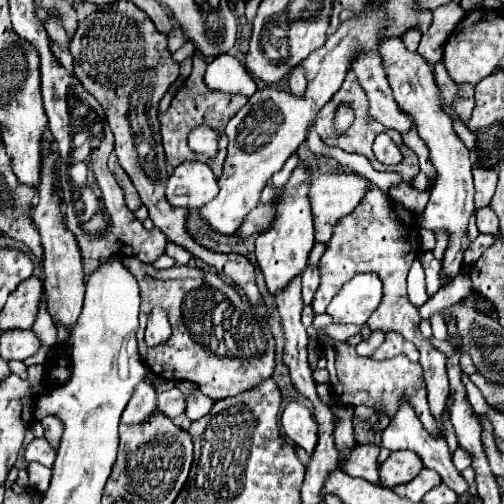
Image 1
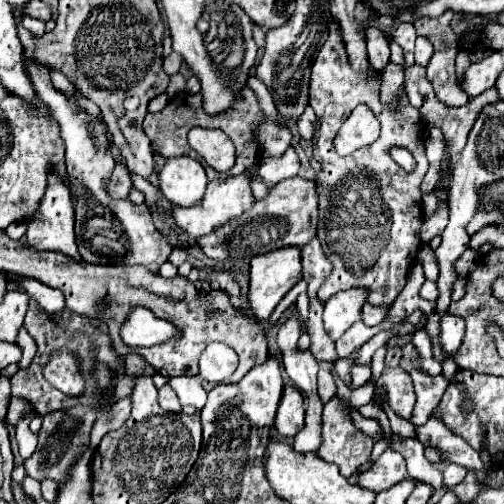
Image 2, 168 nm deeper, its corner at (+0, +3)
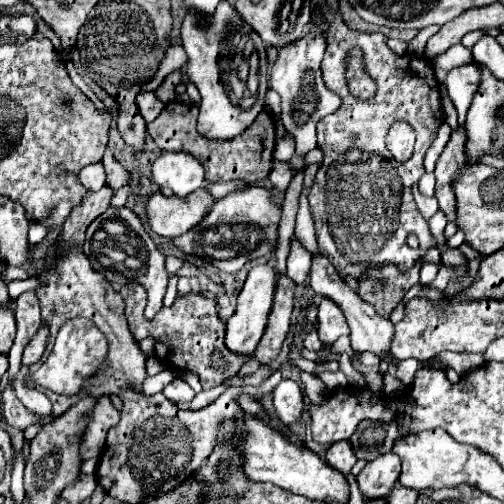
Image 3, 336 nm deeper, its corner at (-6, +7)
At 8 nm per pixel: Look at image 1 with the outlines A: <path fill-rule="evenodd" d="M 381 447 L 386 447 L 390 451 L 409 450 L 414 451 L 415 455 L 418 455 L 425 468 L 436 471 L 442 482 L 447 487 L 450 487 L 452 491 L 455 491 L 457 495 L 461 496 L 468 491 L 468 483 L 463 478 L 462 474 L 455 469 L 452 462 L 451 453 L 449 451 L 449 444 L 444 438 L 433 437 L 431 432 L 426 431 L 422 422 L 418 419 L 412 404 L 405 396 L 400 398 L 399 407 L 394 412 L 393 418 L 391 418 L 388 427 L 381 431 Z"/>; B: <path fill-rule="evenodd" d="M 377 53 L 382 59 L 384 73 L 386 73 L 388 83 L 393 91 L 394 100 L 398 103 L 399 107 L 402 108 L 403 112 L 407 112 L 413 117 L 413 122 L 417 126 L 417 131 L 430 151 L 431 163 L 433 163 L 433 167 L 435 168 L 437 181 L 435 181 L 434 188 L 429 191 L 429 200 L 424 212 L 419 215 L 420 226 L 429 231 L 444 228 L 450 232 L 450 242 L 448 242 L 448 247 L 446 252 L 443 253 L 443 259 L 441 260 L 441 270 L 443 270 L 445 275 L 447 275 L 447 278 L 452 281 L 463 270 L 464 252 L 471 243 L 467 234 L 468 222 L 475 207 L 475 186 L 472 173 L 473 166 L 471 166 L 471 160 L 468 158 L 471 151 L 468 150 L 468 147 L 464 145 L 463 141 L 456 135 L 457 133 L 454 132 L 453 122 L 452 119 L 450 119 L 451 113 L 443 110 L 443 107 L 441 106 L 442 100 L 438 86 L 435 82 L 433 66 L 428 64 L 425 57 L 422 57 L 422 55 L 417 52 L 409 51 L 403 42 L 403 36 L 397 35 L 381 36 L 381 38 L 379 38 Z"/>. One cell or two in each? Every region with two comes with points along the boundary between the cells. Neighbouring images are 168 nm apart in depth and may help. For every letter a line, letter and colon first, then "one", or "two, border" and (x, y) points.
A: one
B: one

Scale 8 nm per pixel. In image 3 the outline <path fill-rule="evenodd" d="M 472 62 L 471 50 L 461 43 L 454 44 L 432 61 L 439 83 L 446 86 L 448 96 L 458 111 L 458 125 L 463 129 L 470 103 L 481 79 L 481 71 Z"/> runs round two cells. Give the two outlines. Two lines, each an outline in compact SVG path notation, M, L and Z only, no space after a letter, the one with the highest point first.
M459 43L454 44L454 46L449 48L444 54L433 58L432 65L434 65L434 71L439 83L442 83L450 70L464 64L471 64L472 62L473 57L471 50Z
M464 64L448 72L441 84L446 86L448 96L458 111L458 125L465 129L470 103L479 88L481 71L475 64Z

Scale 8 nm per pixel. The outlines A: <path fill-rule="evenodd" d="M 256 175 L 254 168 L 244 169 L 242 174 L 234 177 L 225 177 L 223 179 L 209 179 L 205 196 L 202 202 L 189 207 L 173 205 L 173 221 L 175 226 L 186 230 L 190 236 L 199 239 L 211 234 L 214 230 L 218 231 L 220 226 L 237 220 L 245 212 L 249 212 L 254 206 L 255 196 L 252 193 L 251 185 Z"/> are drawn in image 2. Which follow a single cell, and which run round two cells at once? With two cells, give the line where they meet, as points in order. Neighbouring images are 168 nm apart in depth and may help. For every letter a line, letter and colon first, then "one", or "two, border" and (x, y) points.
A: one

